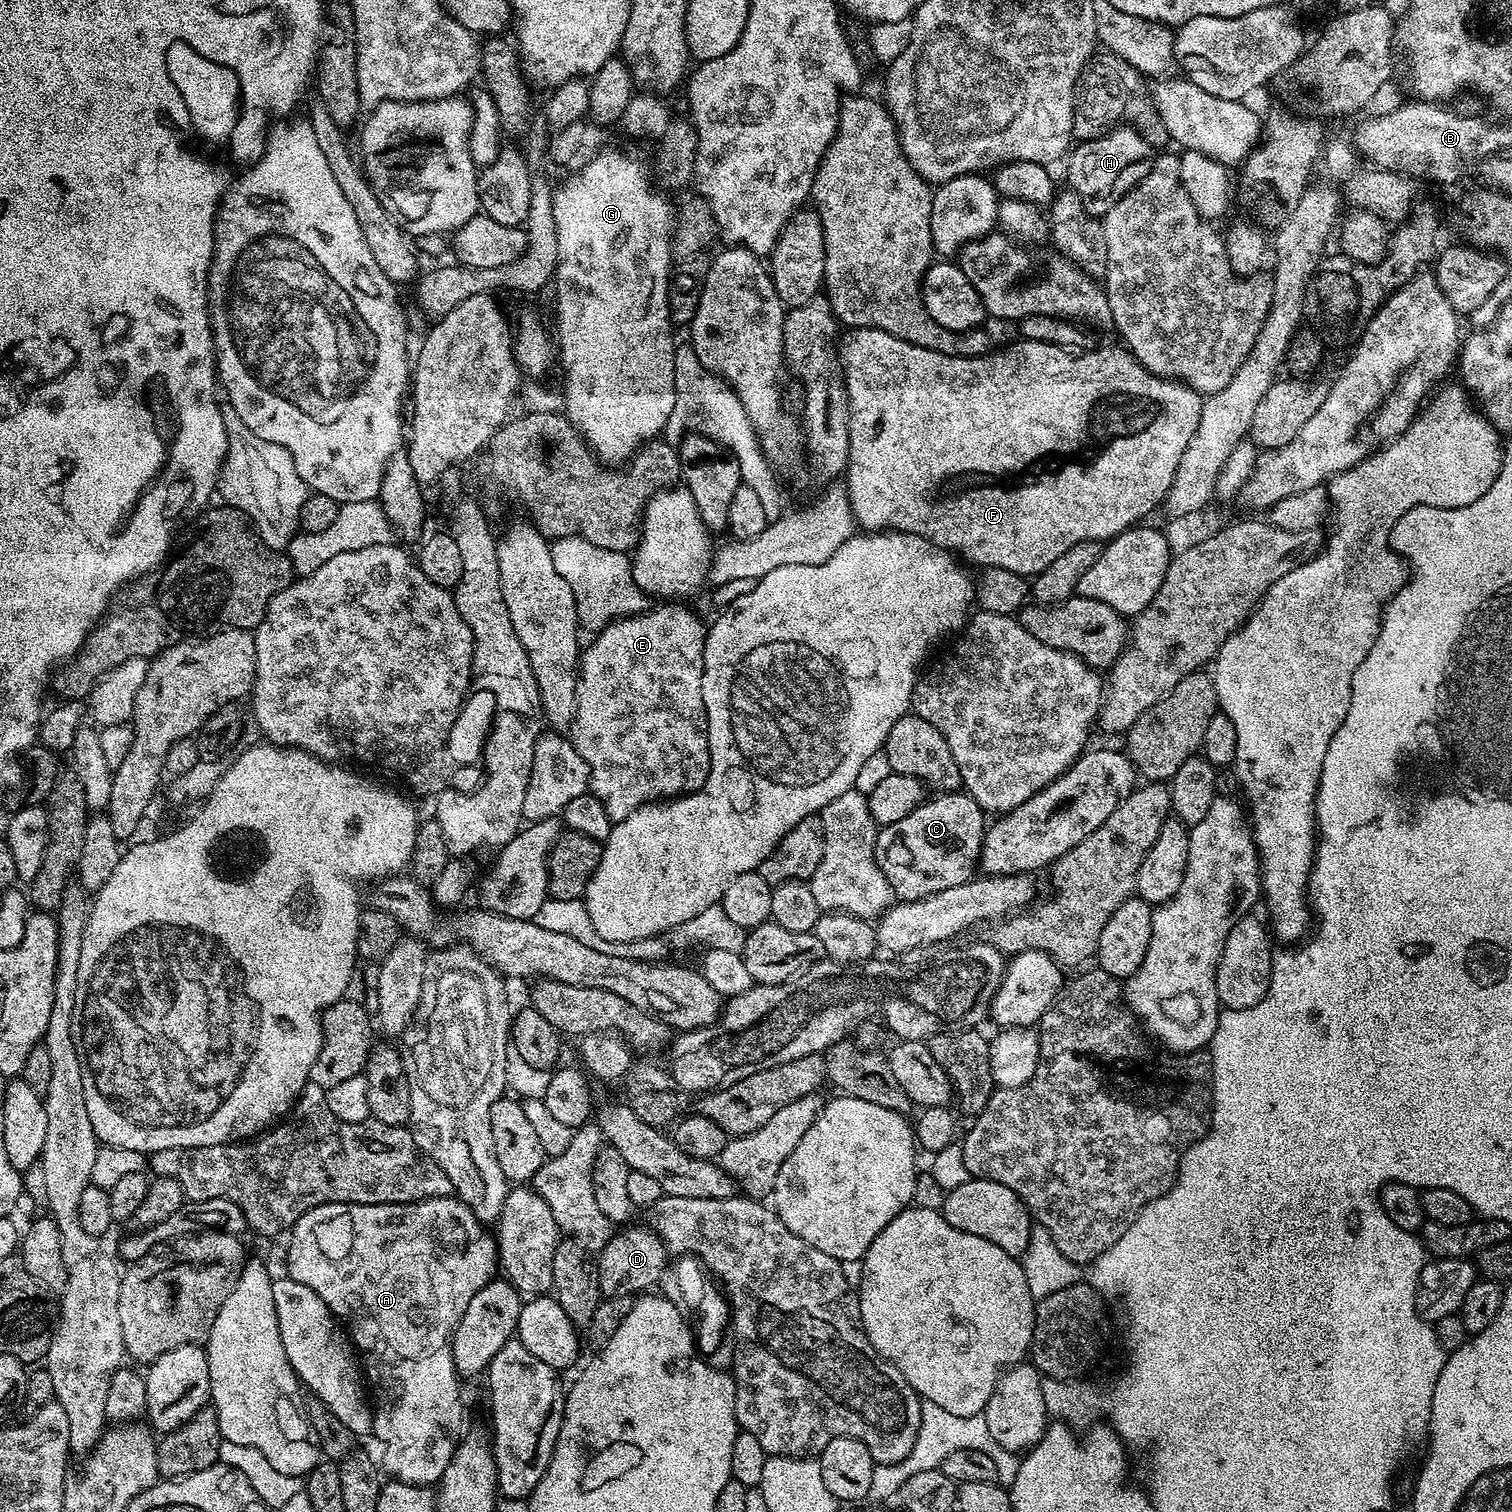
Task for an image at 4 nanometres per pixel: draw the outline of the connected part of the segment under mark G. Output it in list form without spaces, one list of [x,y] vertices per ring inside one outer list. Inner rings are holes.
[[[612,148],[606,152],[600,152],[593,160],[588,160],[564,185],[560,184],[555,189],[553,194],[553,218],[556,223],[557,234],[557,248],[558,248],[558,262],[556,266],[556,273],[554,275],[554,287],[556,286],[556,332],[554,328],[554,343],[558,349],[558,364],[559,367],[564,367],[564,406],[562,412],[568,417],[568,420],[573,424],[577,432],[580,433],[581,438],[585,441],[589,448],[592,449],[593,455],[596,456],[601,464],[607,466],[620,466],[629,461],[635,454],[636,449],[643,447],[648,440],[655,440],[661,435],[666,426],[666,422],[670,418],[670,414],[674,410],[674,402],[676,401],[676,387],[674,386],[674,358],[676,357],[676,350],[678,347],[677,341],[672,341],[672,331],[674,325],[672,322],[672,315],[668,309],[668,293],[670,291],[670,280],[668,284],[668,267],[672,264],[672,252],[674,253],[674,204],[667,200],[658,189],[652,188],[654,185],[653,177],[650,175],[650,168],[644,164],[639,164],[632,156],[627,156],[624,152],[619,152],[618,149]]]

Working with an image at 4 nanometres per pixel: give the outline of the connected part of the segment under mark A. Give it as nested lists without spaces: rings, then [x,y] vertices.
[[[455,1195],[439,1196],[438,1198],[430,1198],[429,1200],[419,1200],[413,1204],[323,1204],[314,1210],[310,1210],[306,1214],[302,1214],[302,1218],[298,1218],[296,1223],[290,1229],[290,1237],[292,1241],[288,1244],[288,1272],[287,1275],[293,1280],[302,1282],[306,1286],[310,1286],[310,1290],[314,1290],[314,1294],[318,1294],[318,1298],[322,1298],[322,1302],[326,1302],[326,1306],[332,1311],[333,1316],[340,1321],[341,1325],[346,1329],[357,1353],[362,1361],[362,1372],[366,1377],[367,1383],[370,1385],[371,1395],[374,1397],[374,1415],[372,1418],[371,1435],[376,1436],[378,1443],[384,1447],[384,1464],[382,1460],[382,1468],[385,1473],[388,1473],[393,1480],[401,1480],[407,1484],[422,1484],[425,1486],[439,1485],[442,1474],[446,1470],[446,1466],[450,1466],[450,1462],[454,1458],[454,1450],[458,1441],[461,1439],[462,1431],[460,1427],[464,1424],[464,1404],[460,1401],[460,1388],[456,1384],[432,1384],[432,1376],[440,1376],[443,1372],[451,1373],[452,1367],[452,1335],[458,1326],[458,1322],[462,1318],[462,1314],[466,1314],[466,1306],[470,1306],[470,1298],[474,1298],[474,1294],[478,1294],[478,1290],[482,1290],[482,1286],[494,1279],[498,1272],[498,1255],[497,1241],[494,1239],[493,1233],[486,1230],[485,1225],[481,1224],[479,1218],[476,1217]]]

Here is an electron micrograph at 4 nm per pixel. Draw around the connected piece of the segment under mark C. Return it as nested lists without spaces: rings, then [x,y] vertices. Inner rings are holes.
[[[963,790],[936,794],[902,822],[885,824],[876,834],[876,864],[892,888],[897,901],[921,900],[930,894],[962,886],[973,879],[984,845],[986,813]]]

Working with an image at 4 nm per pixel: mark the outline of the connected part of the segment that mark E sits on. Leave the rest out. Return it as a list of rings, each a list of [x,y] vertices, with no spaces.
[[[681,603],[660,605],[639,616],[612,621],[591,637],[592,645],[580,654],[570,739],[588,767],[591,795],[602,802],[614,822],[625,820],[643,804],[698,791],[710,770],[708,719],[702,702],[706,624]]]

